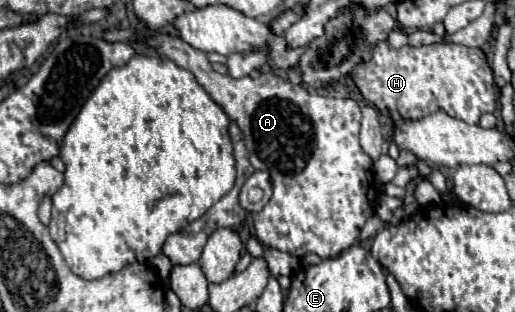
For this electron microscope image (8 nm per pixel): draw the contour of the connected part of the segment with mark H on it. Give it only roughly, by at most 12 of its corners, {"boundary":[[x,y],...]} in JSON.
{"boundary":[[374,47],[364,99],[404,119],[496,109],[478,47]]}

